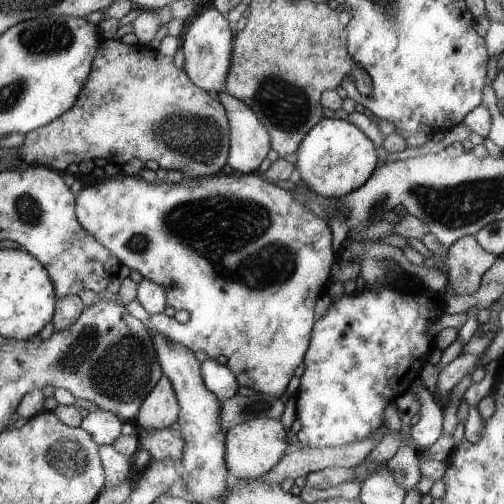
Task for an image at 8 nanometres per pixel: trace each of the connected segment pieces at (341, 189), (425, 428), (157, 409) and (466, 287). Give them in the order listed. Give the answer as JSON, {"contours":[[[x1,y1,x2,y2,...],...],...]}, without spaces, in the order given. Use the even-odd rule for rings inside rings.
{"contours":[[[323,119,306,134,296,153,296,177,316,195,342,199,364,187,378,164,376,148,356,126,347,120]],[[420,379,412,382,409,391,417,395,422,405,420,420,412,425,411,435,418,446,428,449,443,434,443,408]],[[163,377,142,402,141,411,132,425,150,431,168,429,178,422,179,414,180,404,173,384]],[[467,235,454,242,447,249,446,259,443,266,447,271,449,288,448,292,453,295,472,295,481,286,483,275,495,264,497,257,490,252,484,251,474,238,474,235]]]}

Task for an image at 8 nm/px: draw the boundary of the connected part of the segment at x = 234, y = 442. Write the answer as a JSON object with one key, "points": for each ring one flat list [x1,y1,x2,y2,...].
{"points":[[256,418,227,431,225,439,225,462,234,479,258,479,270,473,286,454,286,428,282,422,268,418]]}

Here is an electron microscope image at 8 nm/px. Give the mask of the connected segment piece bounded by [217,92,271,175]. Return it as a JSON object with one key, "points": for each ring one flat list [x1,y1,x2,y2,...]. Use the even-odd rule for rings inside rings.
{"points":[[226,92,218,93,217,98,229,114,230,168,243,175,257,173,271,149,267,129,243,101]]}

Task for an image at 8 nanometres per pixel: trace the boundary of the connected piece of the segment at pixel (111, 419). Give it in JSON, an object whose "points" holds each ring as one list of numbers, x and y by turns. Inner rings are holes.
{"points":[[109,411,90,412,81,421,80,427,89,432,98,446,112,445,127,427]]}

